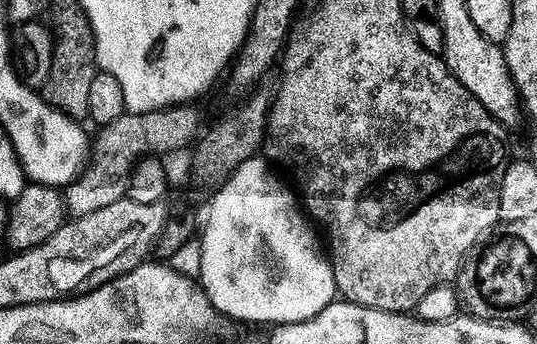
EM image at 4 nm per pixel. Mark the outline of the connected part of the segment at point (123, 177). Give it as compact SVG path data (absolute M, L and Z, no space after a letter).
M189 104L150 110L147 113L124 112L113 123L100 127L96 138L94 135L90 162L84 167L83 173L64 189L66 211L72 217L89 215L126 197L131 173L142 158L164 156L187 144L189 146L196 139L200 128L199 114Z

